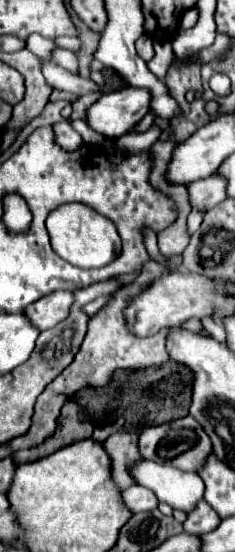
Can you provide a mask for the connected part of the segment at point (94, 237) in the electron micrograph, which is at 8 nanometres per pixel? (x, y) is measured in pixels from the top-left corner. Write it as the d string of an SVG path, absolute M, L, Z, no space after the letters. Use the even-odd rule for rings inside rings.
M65 204L61 208L55 208L47 218L47 230L49 230L49 236L51 236L53 250L63 260L71 262L77 268L107 266L121 252L122 241L117 234L115 224L107 216L95 212L93 208L89 208L85 204ZM115 236L119 236L119 239L116 239Z

